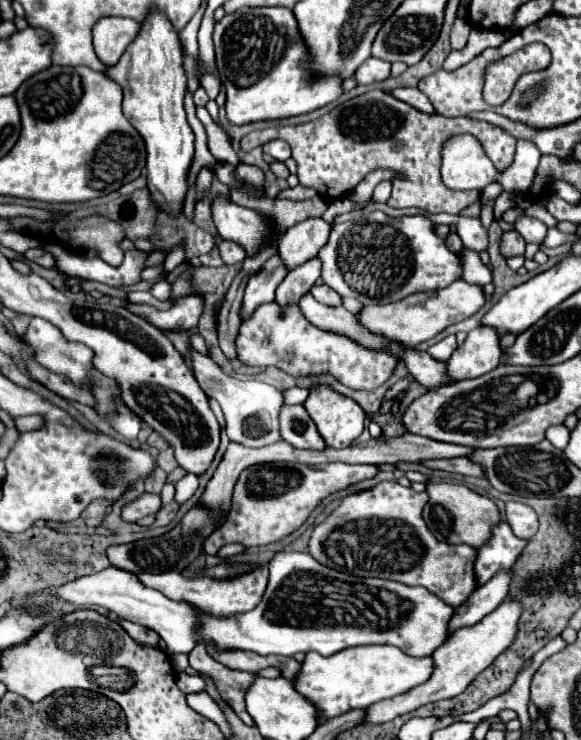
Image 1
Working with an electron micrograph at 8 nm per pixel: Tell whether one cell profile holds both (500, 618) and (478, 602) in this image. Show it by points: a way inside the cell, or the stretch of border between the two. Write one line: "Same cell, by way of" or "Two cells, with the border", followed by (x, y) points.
Two cells, with the border (448, 636), (453, 635), (455, 631), (463, 627), (470, 627), (475, 625), (475, 623), (479, 623), (481, 619), (492, 613), (506, 600)

